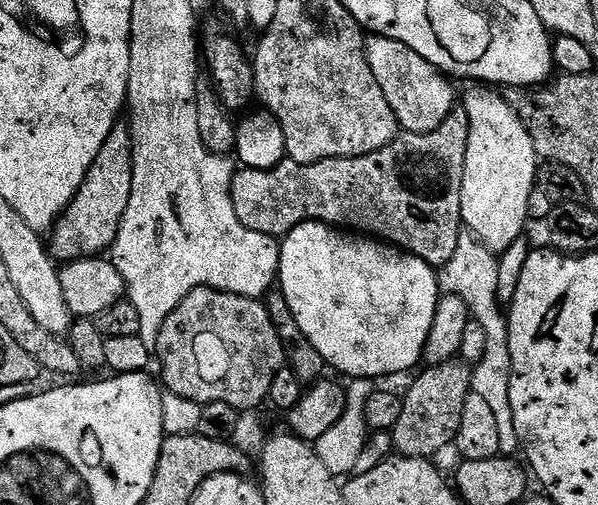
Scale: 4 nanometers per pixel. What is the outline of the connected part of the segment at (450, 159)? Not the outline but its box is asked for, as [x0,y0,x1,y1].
[230,109,468,269]

